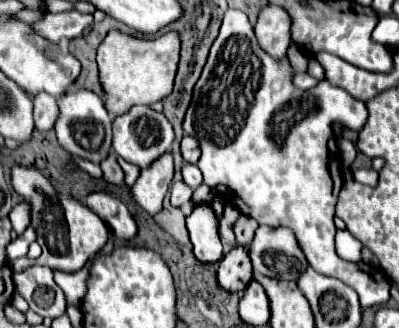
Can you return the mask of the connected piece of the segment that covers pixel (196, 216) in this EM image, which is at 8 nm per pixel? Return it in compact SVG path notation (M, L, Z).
M197 206L187 218L193 254L201 264L215 264L223 258L223 244L215 230L215 212L211 206Z

